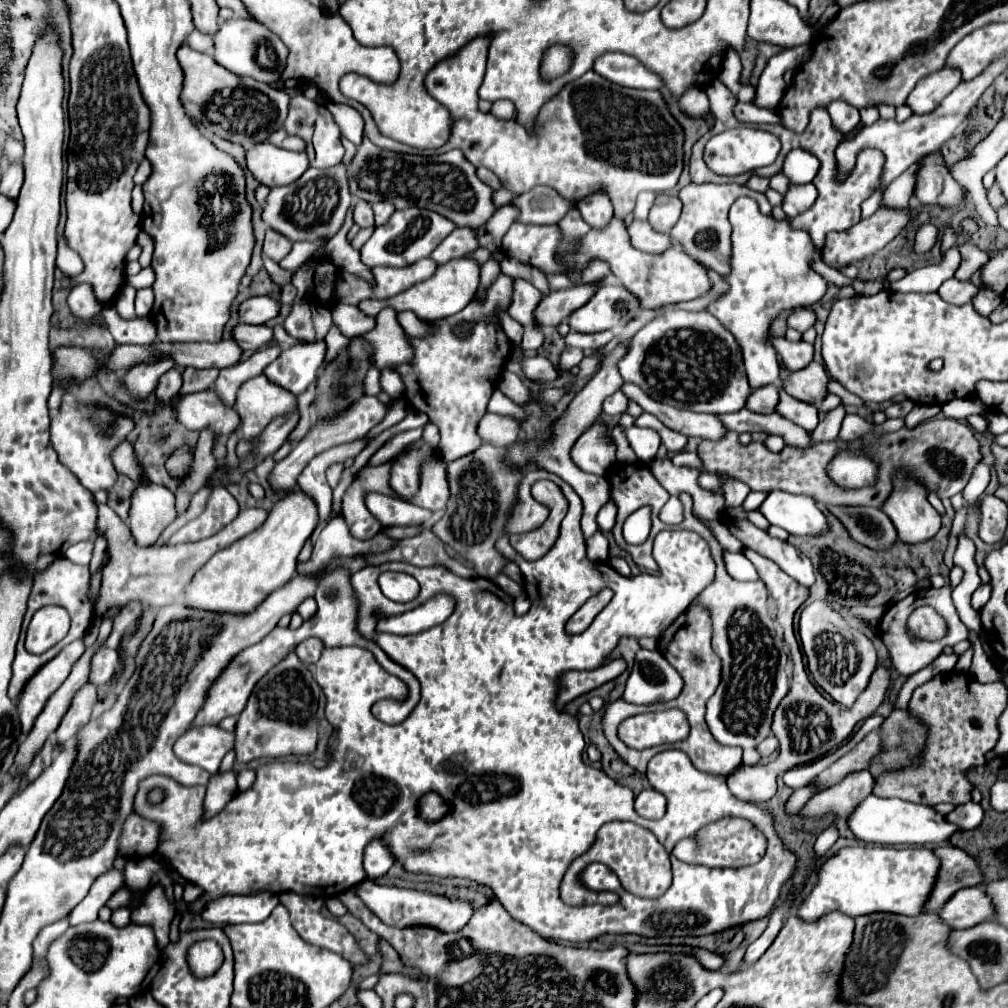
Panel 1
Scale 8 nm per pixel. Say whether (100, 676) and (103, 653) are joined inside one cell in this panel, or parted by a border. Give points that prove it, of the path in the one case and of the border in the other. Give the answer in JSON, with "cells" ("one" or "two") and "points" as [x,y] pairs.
{"cells":"one","points":[[99,665]]}

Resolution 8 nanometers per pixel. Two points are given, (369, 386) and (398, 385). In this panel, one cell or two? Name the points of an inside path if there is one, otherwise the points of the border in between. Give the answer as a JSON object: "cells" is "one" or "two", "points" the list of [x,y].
{"cells":"two","points":[[381,371],[380,384],[382,387],[382,391]]}

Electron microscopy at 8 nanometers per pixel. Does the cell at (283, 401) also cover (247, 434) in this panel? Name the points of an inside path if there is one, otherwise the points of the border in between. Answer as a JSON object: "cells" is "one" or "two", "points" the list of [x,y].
{"cells":"one","points":[[259,416]]}

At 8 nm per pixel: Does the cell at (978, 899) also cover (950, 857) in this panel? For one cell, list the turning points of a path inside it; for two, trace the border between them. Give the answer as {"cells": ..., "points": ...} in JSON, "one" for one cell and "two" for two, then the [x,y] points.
{"cells":"two","points":[[939,913],[954,894],[957,894],[960,890],[982,884]]}

